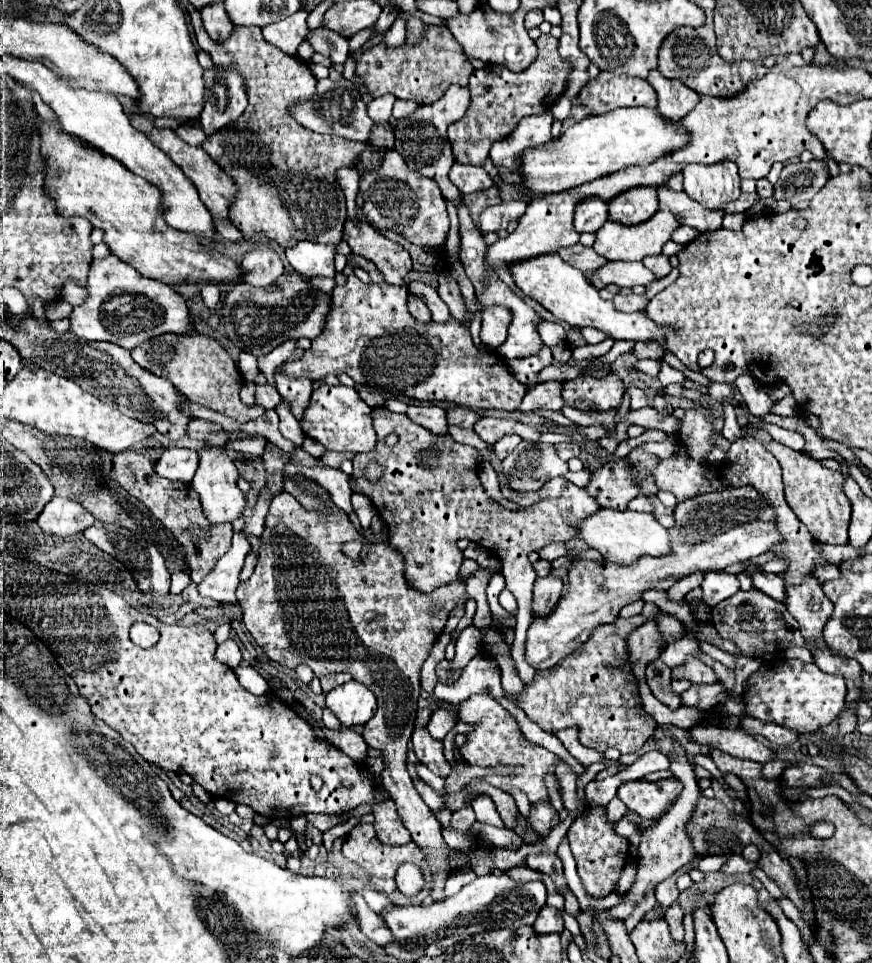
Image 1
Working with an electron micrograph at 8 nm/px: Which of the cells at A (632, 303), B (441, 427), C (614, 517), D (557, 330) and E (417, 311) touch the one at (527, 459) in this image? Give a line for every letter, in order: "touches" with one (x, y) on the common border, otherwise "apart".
A: apart
B: apart
C: apart
D: apart
E: apart

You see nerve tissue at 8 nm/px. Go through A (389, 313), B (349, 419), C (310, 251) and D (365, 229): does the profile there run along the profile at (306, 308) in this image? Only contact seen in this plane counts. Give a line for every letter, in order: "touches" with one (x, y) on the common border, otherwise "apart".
A: touches (325, 318)
B: apart
C: touches (301, 274)
D: apart

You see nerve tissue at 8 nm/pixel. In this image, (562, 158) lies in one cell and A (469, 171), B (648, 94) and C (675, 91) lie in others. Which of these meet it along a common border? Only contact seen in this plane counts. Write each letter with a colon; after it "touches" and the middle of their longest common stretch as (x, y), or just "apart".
A: apart
B: touches (624, 106)
C: touches (666, 117)

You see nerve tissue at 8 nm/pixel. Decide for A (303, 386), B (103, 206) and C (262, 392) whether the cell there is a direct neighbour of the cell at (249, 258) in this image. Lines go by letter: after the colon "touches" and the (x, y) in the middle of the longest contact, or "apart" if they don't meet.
A: apart
B: touches (243, 271)
C: apart

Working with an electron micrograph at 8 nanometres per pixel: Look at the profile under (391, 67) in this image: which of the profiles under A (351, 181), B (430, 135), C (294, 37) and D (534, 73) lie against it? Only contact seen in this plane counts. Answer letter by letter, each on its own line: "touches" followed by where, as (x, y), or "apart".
A: apart
B: touches (443, 94)
C: apart
D: touches (469, 76)

